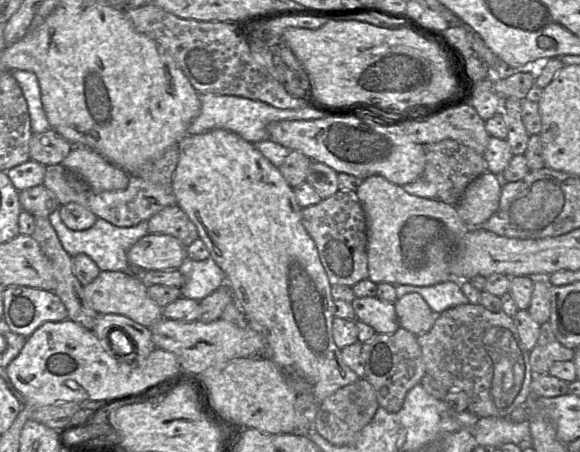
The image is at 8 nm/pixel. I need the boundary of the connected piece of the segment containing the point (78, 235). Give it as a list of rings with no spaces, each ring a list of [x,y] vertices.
[[[59,210],[52,212],[48,219],[54,228],[62,247],[71,256],[80,254],[90,257],[99,267],[100,271],[129,271],[127,258],[129,249],[148,233],[148,221],[142,221],[132,227],[117,227],[104,219],[97,218],[95,224],[87,230],[70,230],[62,221]]]

